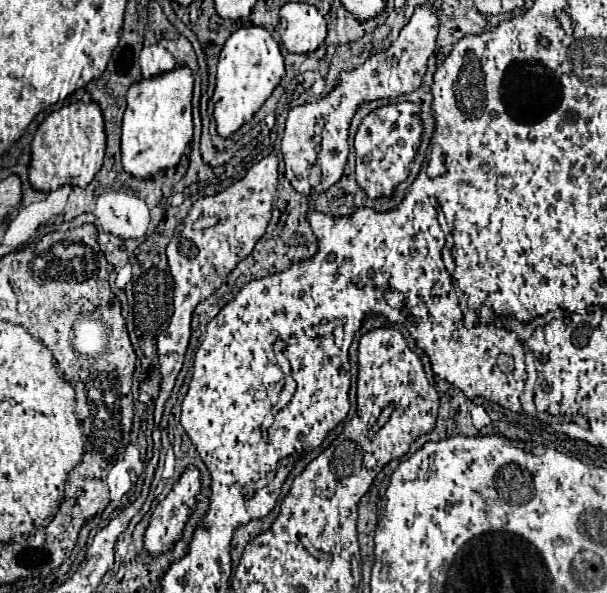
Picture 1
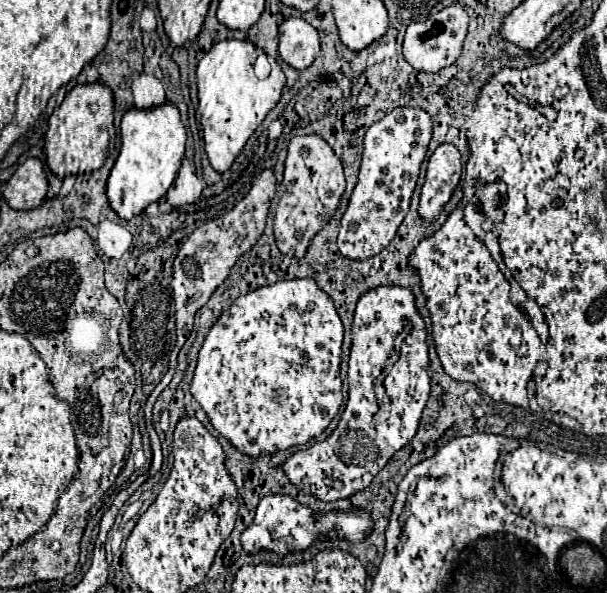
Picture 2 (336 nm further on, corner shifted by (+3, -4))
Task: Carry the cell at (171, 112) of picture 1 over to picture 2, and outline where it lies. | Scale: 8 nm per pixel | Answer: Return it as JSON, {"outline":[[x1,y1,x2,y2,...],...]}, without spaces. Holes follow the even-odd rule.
{"outline":[[164,103,150,109,128,109,120,123,120,155,108,177,108,199,120,219,132,219,142,213,150,203,162,199,172,187,186,145,186,127,180,119,180,111,172,103]]}

